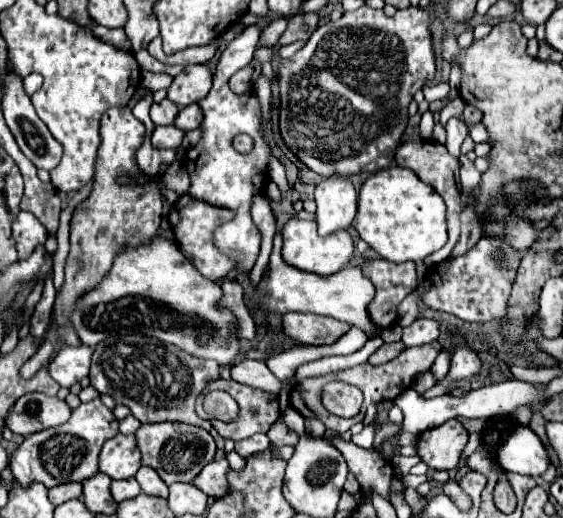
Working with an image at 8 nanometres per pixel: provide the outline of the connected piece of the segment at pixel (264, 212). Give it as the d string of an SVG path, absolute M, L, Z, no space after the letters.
M257 193L253 197L251 219L253 219L253 223L257 225L257 229L261 233L261 253L257 257L255 267L249 273L249 283L251 283L253 289L257 289L261 273L265 271L265 267L269 263L269 255L271 255L271 247L273 247L273 235L277 231L275 219L273 219L273 213L271 213L271 205L269 205L269 199L267 199L265 193Z

